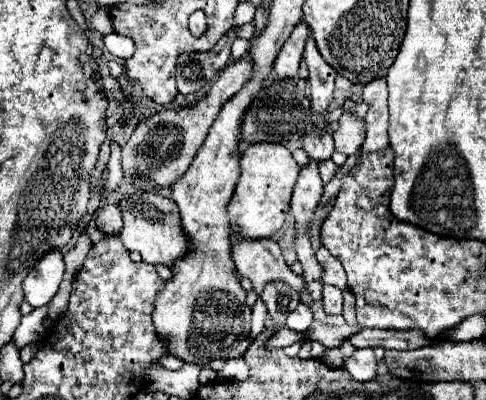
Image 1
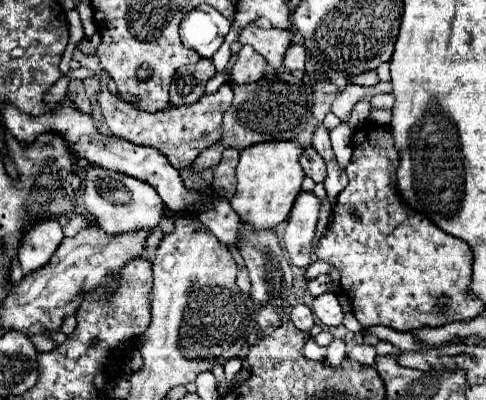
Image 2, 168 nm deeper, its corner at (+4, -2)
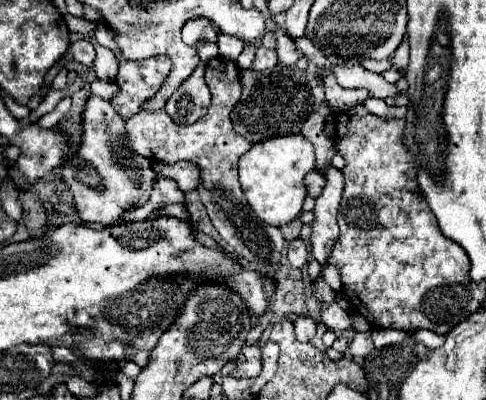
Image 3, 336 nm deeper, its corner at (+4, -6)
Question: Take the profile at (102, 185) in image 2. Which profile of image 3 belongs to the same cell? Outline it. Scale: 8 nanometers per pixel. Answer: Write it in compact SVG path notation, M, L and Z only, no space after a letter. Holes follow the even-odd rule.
M90 96L84 110L84 144L70 160L76 170L64 170L62 178L68 182L74 202L78 208L78 216L84 222L98 222L104 226L120 224L122 214L138 202L148 200L148 192L152 190L152 160L128 150L124 142L124 120L112 108L110 102Z

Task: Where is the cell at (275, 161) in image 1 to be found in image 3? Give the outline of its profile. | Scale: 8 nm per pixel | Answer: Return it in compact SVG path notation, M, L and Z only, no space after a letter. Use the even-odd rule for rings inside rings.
M302 134L258 142L240 158L238 172L244 196L262 222L282 226L292 222L302 212L302 202L306 198L304 176L314 168L314 160L314 148Z

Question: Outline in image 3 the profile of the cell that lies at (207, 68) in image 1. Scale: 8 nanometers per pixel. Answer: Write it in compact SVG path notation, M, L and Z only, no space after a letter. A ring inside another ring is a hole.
M200 62L196 70L178 86L166 104L166 112L174 122L192 124L202 118L210 104L210 90L204 82L206 62Z

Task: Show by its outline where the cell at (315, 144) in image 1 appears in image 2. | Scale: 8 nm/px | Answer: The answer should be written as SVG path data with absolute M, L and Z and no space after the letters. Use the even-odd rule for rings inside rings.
M312 146L304 148L304 154L302 154L300 162L302 162L302 168L304 168L304 172L306 172L308 178L312 178L316 184L324 182L324 178L326 178L326 166L324 166L324 160L316 154L316 150L312 150Z

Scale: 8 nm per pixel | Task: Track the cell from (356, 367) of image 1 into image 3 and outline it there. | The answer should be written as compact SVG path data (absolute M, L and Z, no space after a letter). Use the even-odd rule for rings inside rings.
M358 332L350 344L350 354L354 358L366 358L372 352L372 348L374 348L374 344L370 338L370 332Z

